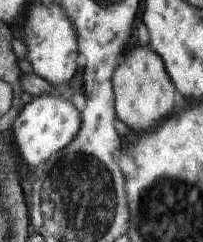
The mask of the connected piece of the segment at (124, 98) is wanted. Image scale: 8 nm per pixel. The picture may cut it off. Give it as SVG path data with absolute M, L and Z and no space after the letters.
M136 44L132 52L130 46L126 48L112 76L112 90L116 117L132 130L148 131L174 112L175 86L168 77L160 54L154 52L150 44Z

